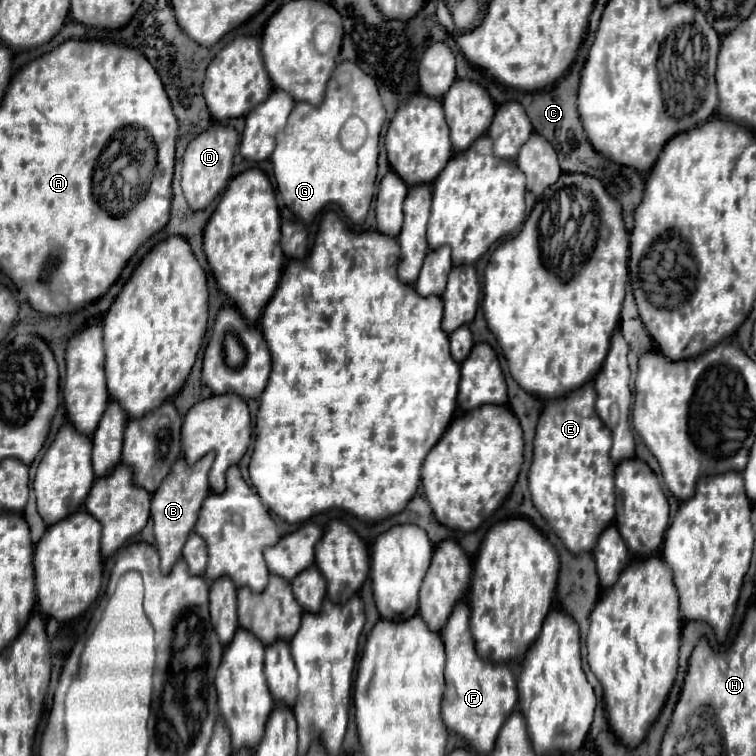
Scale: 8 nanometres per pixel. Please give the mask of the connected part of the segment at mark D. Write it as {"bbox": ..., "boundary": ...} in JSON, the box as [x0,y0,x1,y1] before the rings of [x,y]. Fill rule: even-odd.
{"bbox":[181,122,239,210],"boundary":[[[213,122],[201,136],[189,142],[183,158],[181,188],[191,210],[205,210],[227,188],[227,182],[231,180],[233,174],[233,156],[237,144],[239,144],[237,132],[231,126],[219,122]]]}

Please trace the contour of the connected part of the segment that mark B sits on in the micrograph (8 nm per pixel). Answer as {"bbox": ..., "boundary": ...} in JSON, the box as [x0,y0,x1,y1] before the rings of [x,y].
{"bbox":[151,454,213,574],"boundary":[[[207,454],[205,458],[201,458],[197,464],[193,464],[193,468],[187,466],[183,458],[179,458],[173,464],[169,476],[163,480],[163,484],[159,486],[159,490],[151,498],[155,548],[161,556],[161,572],[163,574],[167,574],[173,568],[173,564],[181,558],[181,550],[185,546],[185,540],[197,522],[199,508],[201,508],[203,500],[209,496],[207,476],[209,476],[211,464],[213,464],[213,454]]]}

